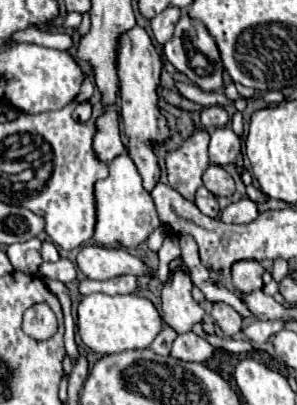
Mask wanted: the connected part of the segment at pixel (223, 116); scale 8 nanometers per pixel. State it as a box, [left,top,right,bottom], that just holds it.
[202,106,228,126]

